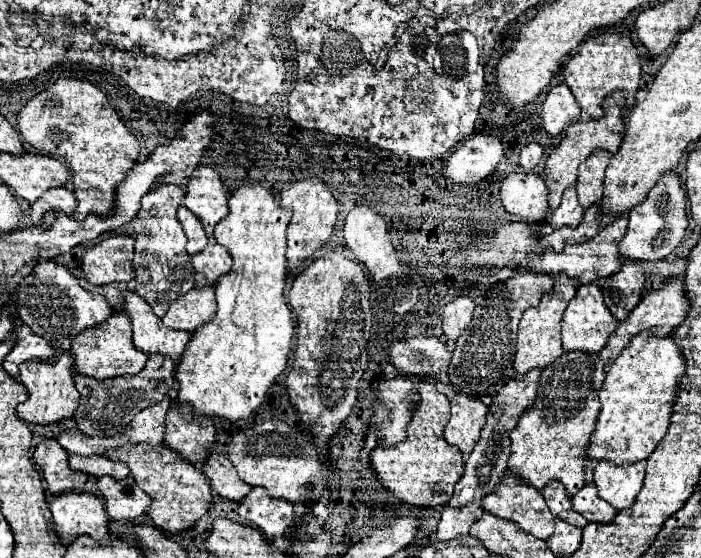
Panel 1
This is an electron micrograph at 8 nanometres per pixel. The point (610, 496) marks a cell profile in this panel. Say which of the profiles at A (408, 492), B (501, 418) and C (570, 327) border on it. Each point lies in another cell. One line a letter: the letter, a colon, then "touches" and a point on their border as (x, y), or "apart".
A: apart
B: apart
C: apart

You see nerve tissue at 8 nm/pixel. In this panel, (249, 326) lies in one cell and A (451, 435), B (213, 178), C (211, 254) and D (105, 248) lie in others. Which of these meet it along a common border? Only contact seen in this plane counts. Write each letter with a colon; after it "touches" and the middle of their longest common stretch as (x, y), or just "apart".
A: apart
B: touches (223, 217)
C: touches (228, 253)
D: apart

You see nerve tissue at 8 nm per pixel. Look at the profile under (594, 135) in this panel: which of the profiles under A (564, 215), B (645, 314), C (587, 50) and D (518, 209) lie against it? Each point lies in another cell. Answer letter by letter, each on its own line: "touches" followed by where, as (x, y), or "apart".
A: touches (562, 196)
B: apart
C: touches (624, 97)
D: touches (548, 193)

